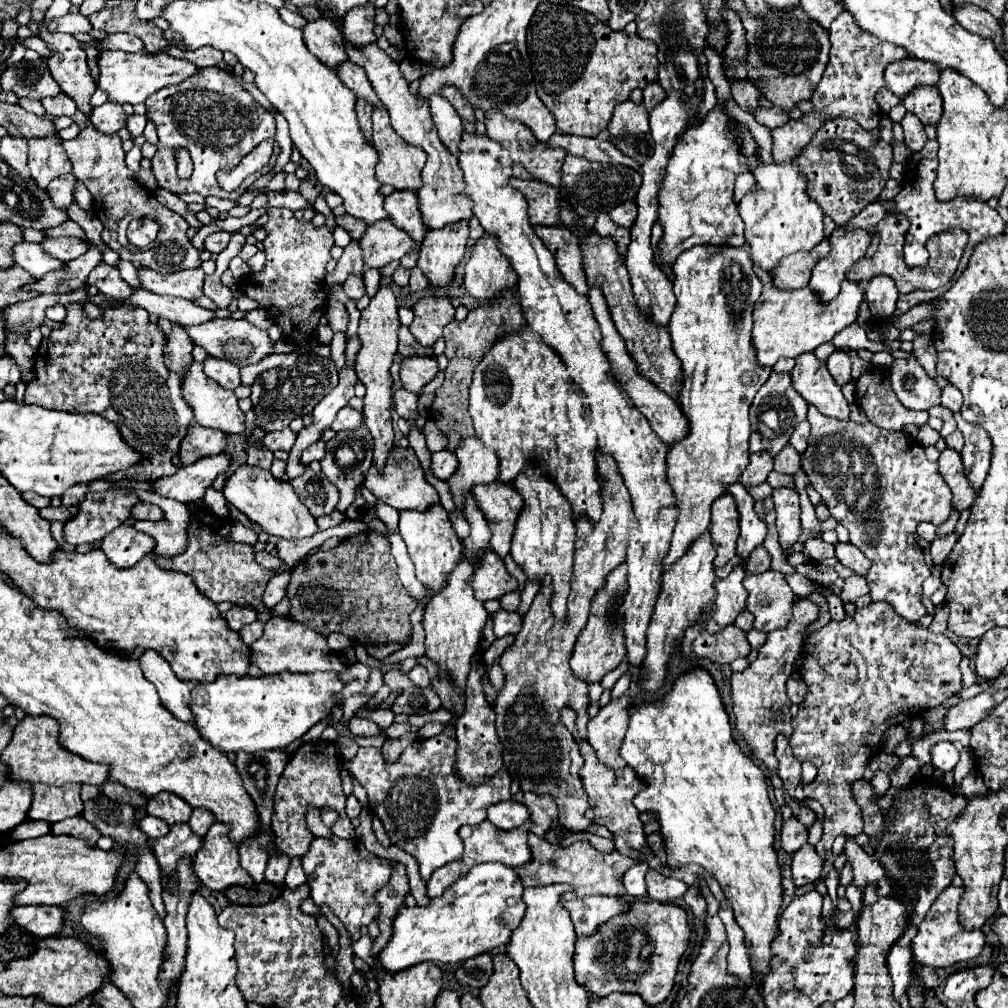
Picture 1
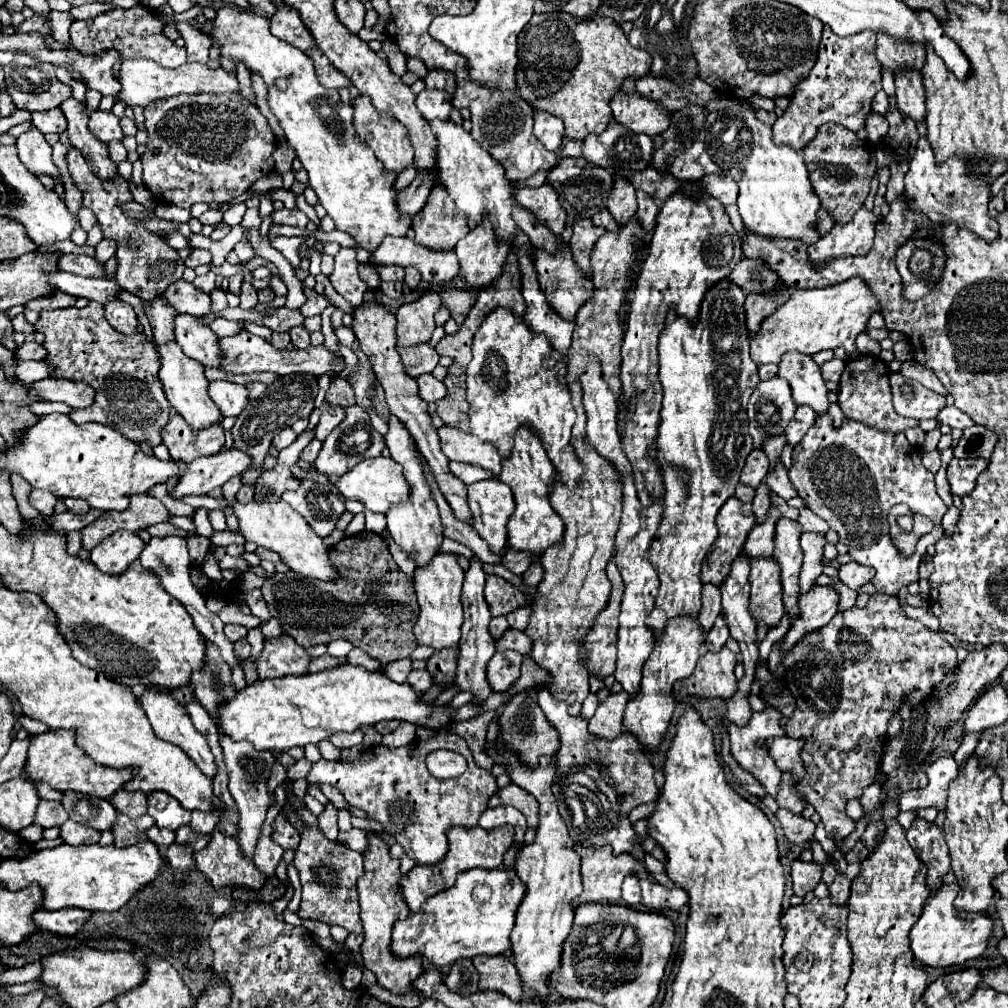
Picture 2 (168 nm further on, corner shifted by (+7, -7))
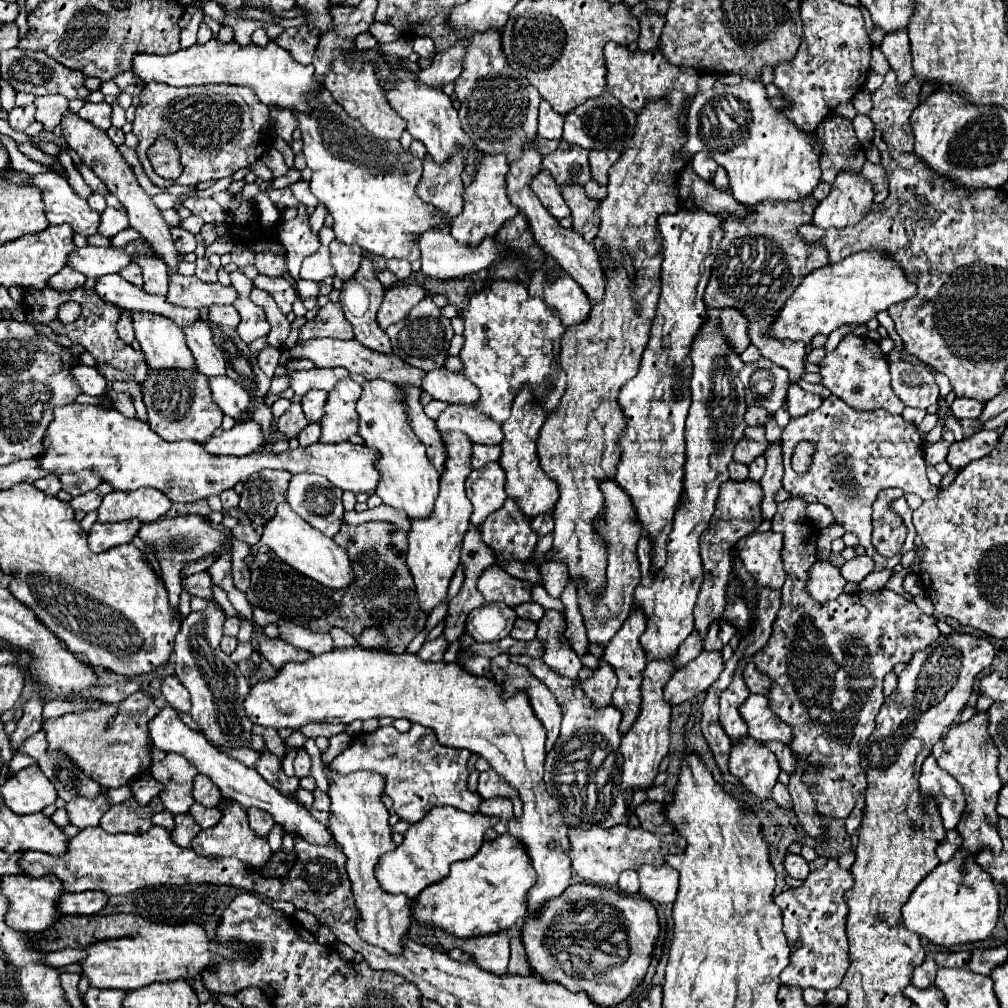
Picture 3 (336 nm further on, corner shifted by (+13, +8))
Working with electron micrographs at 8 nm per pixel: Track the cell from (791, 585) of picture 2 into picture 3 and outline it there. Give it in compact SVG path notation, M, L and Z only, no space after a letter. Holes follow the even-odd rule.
M789 498L789 500L785 500L785 502L779 504L777 514L775 514L773 520L771 520L771 530L783 534L783 552L781 552L781 558L783 558L783 568L785 568L787 576L785 576L785 584L783 584L783 588L781 588L781 608L779 608L779 614L777 614L777 618L775 618L775 622L773 622L773 634L771 634L769 642L765 644L765 648L759 650L759 652L753 656L753 662L755 662L757 668L759 668L761 672L765 672L765 674L771 678L771 682L773 682L773 684L771 684L771 692L769 692L769 706L771 706L771 710L773 710L781 720L785 720L785 722L793 728L793 742L791 742L793 754L795 754L797 758L801 756L801 758L809 760L809 764L807 764L807 768L805 768L805 772L803 772L803 782L809 786L809 790L811 790L811 794L813 794L813 798L815 798L815 802L817 802L817 812L819 812L821 816L829 816L829 818L847 818L847 816L851 814L855 802L857 802L857 796L867 788L865 770L861 768L861 748L863 748L863 744L869 742L869 738L871 738L871 734L873 734L873 730L875 730L875 718L877 718L877 712L879 712L881 702L883 702L881 682L883 682L885 674L891 672L893 666L899 664L899 662L909 664L911 658L913 658L913 654L925 650L927 646L931 646L931 644L941 636L941 632L939 632L939 628L937 628L933 616L923 614L923 612L915 606L915 602L905 600L901 594L897 594L897 592L893 592L893 590L889 590L889 588L881 588L881 590L875 590L875 592L855 592L855 594L842 593L837 599L827 601L824 604L813 602L813 598L809 596L809 592L805 592L805 578L807 578L807 572L809 572L811 564L817 560L815 546L817 546L819 530L817 530L813 524L809 524L809 520L807 520L807 516L805 516L805 504L807 504L807 502L805 502L803 498Z

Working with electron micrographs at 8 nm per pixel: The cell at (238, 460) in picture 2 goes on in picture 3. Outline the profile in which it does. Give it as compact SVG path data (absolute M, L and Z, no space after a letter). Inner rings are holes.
M255 420L237 422L231 430L225 430L221 436L213 436L203 448L209 454L233 454L233 456L247 456L255 452L263 444L261 430Z

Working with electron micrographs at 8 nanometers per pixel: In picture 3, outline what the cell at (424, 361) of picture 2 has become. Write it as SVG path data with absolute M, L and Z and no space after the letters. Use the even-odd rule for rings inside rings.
M427 296L421 304L417 304L409 316L401 322L401 324L393 324L387 330L387 336L391 338L391 346L393 346L393 354L401 356L401 360L405 360L407 364L421 368L421 370L435 370L435 368L443 368L443 362L447 358L447 348L449 348L449 340L453 338L453 328L449 318L445 318L441 314L441 310L433 304L433 300Z

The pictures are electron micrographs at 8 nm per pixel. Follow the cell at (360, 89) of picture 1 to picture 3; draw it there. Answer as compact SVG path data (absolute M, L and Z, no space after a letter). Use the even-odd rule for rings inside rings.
M297 26L297 28L287 28L281 36L275 38L275 42L281 48L289 50L299 64L307 66L313 60L313 54L319 44L319 36L317 36L317 28Z

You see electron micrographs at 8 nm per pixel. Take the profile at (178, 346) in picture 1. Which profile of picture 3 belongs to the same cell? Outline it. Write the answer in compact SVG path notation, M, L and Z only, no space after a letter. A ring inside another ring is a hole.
M149 258L149 260L141 260L141 268L143 268L143 290L149 294L157 294L157 296L167 296L167 264L161 258Z

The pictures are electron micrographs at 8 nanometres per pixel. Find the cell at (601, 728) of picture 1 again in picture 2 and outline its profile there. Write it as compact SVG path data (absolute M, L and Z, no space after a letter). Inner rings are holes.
M619 691L619 693L611 693L603 703L599 703L595 715L589 719L589 731L605 739L617 737L623 729L621 719L627 699L629 699L627 691Z

